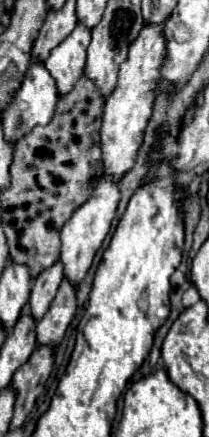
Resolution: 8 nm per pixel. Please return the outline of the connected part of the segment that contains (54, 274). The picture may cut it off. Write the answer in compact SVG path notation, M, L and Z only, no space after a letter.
M58 261L50 269L42 271L34 281L32 281L32 293L30 293L30 313L40 321L44 313L48 311L48 305L52 303L52 297L56 297L56 289L60 287L60 281L64 279L64 269L62 263Z

